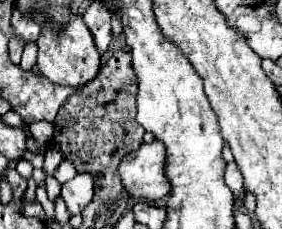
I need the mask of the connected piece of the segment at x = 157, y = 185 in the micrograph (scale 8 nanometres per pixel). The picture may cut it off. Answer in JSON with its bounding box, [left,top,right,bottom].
[118,141,170,203]

